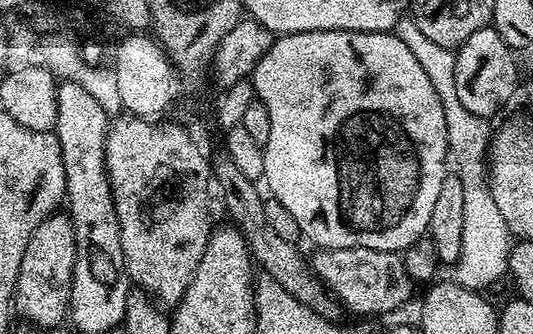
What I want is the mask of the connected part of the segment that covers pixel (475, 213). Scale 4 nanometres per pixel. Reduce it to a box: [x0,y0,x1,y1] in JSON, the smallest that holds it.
[394,17,510,289]

